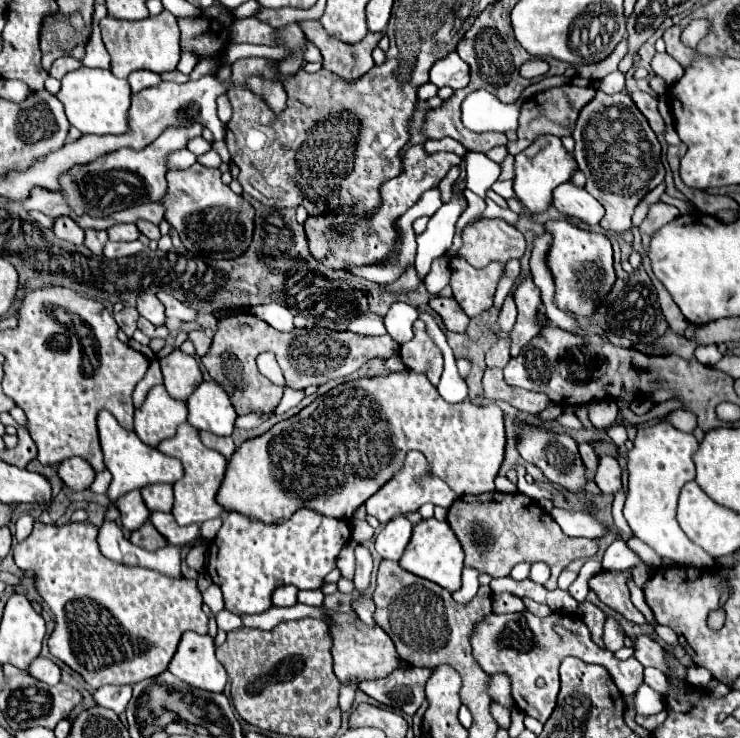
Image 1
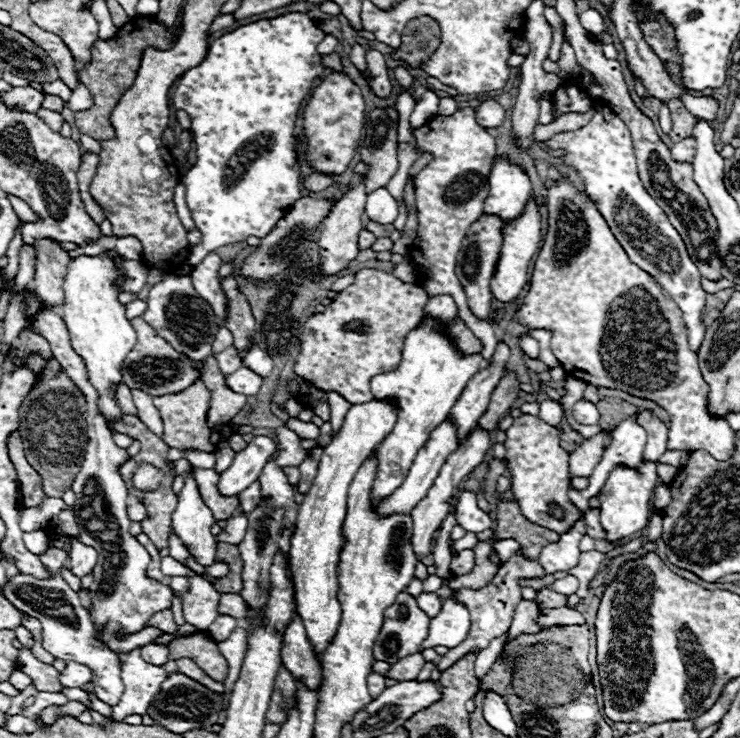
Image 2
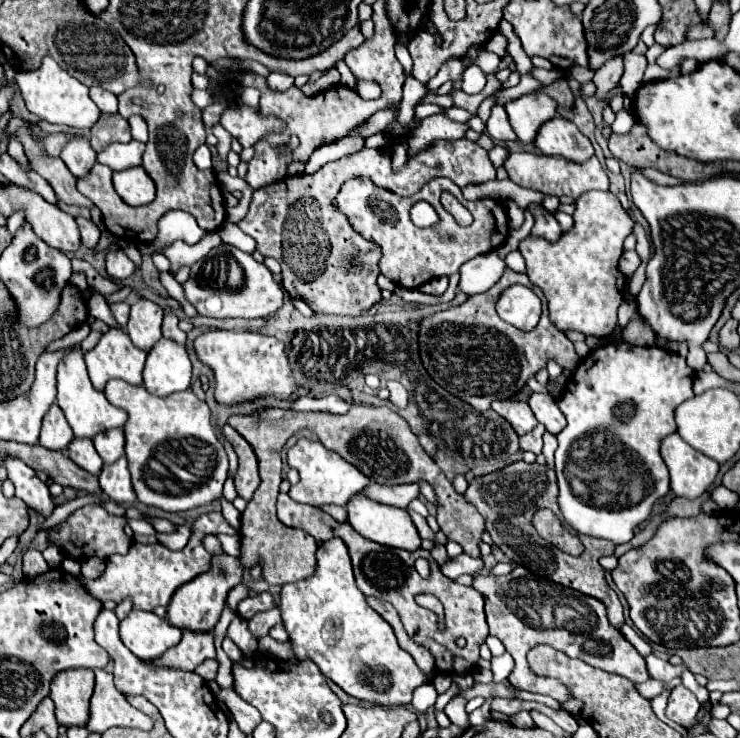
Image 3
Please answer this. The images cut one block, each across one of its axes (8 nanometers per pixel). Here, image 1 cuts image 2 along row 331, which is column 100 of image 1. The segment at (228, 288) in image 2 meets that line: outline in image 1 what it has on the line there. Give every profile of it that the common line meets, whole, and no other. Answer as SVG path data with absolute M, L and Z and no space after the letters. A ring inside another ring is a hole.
M86 230L86 248L90 248L94 254L102 254L104 246L108 242L108 234L102 230Z

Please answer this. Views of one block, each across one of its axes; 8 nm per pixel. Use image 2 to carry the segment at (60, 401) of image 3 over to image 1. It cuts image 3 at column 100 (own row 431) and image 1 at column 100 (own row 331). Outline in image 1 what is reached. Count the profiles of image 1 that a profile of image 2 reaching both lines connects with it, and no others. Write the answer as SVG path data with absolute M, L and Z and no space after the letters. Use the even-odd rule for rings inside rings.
M106 410L98 414L98 434L100 434L102 452L104 452L104 464L112 474L112 482L106 490L106 496L110 502L116 502L118 498L122 498L122 494L128 494L130 490L142 490L152 484L174 484L184 474L182 464L176 458L164 456L160 450L146 446L136 436L136 432L122 428L118 420Z

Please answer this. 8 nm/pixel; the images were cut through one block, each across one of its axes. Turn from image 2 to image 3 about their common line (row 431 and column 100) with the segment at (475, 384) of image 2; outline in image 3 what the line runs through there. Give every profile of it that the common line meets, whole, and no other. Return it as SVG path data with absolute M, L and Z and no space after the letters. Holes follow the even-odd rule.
M74 440L70 446L68 446L68 456L80 466L84 468L86 472L90 474L96 474L98 476L98 470L102 470L102 458L98 456L98 452L94 450L94 444L90 440Z

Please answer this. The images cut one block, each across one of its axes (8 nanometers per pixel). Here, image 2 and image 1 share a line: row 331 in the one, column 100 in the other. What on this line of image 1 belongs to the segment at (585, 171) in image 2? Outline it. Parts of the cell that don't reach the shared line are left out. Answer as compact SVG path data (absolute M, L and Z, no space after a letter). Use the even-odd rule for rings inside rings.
M100 686L96 692L94 692L94 700L104 706L104 708L110 708L114 710L116 714L124 712L126 710L126 704L130 700L130 694L132 694L132 686Z

